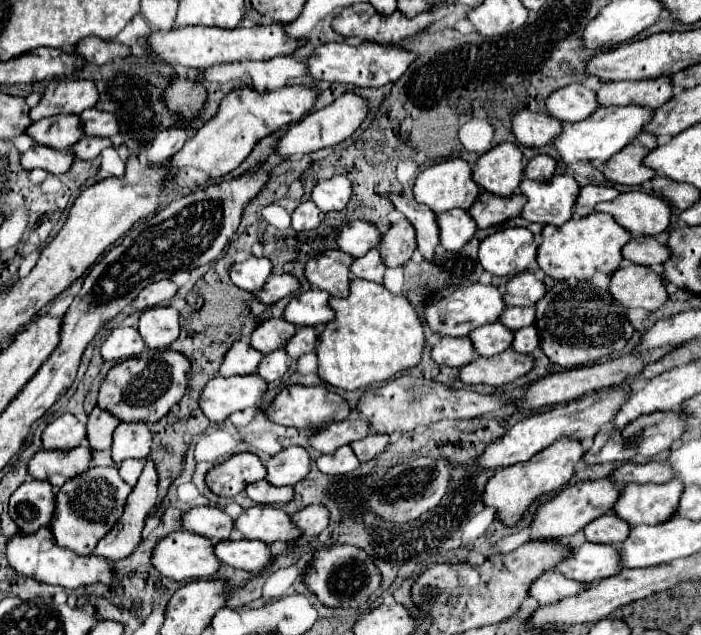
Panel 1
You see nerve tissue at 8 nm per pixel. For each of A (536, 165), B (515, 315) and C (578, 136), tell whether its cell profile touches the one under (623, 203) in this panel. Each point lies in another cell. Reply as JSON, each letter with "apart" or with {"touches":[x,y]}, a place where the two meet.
{"A":"apart","B":"apart","C":"apart"}

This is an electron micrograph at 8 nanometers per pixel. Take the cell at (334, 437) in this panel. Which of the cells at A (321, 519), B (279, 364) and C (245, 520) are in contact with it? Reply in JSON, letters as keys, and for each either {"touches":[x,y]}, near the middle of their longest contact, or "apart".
{"A":"apart","B":"apart","C":"apart"}

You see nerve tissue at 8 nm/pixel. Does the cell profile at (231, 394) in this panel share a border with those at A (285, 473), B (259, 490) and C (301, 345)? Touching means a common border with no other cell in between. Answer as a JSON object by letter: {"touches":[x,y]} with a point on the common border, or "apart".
{"A":"apart","B":"apart","C":"apart"}

